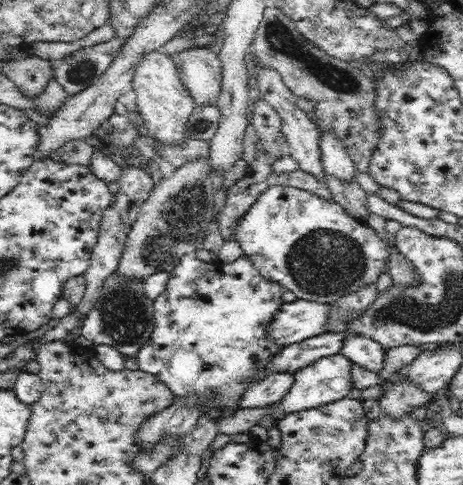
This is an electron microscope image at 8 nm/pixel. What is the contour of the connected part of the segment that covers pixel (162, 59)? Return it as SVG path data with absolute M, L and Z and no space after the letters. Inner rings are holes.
M155 49L143 51L134 63L131 89L134 89L137 95L137 115L142 118L143 127L149 130L151 135L165 143L179 142L184 138L185 123L194 109L194 104L169 53L163 54Z

